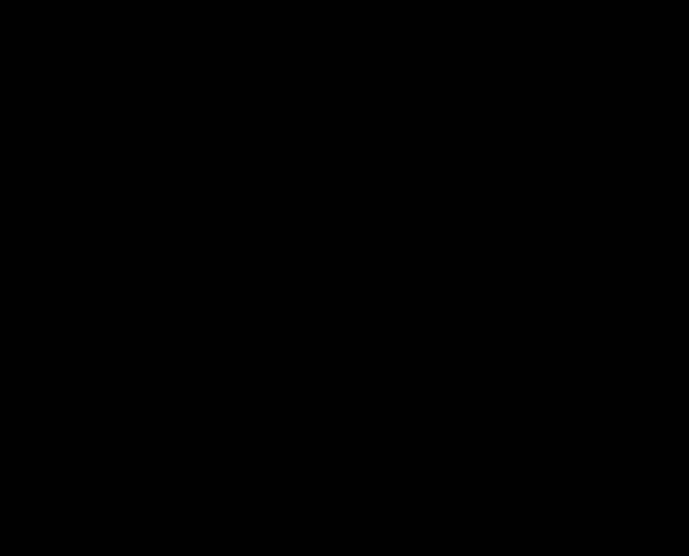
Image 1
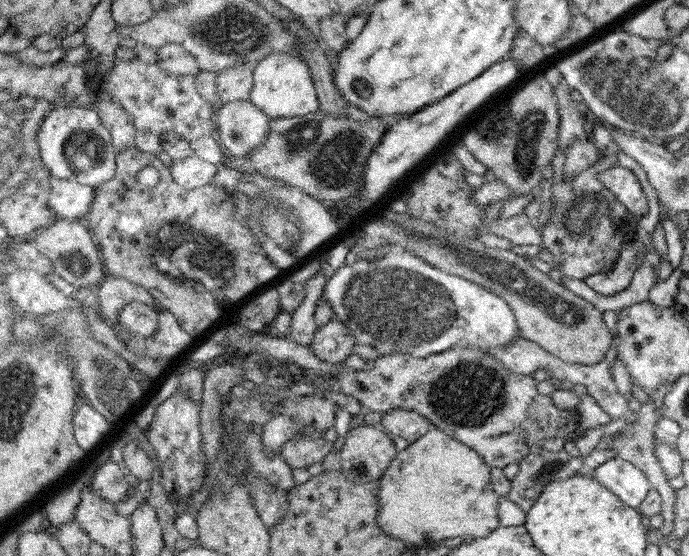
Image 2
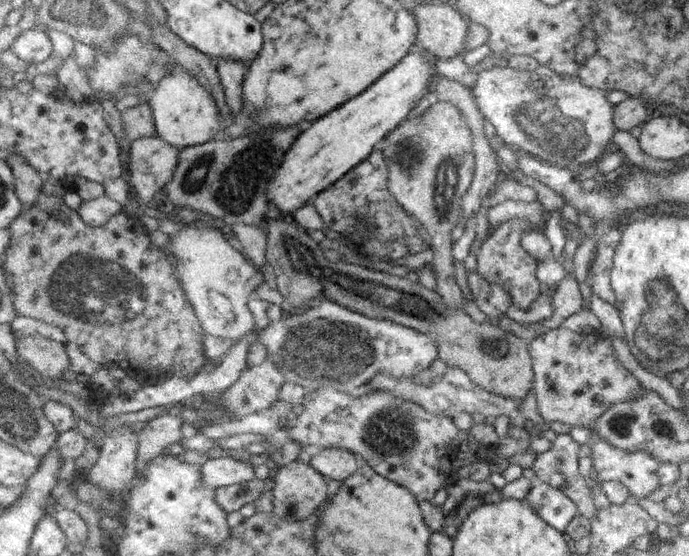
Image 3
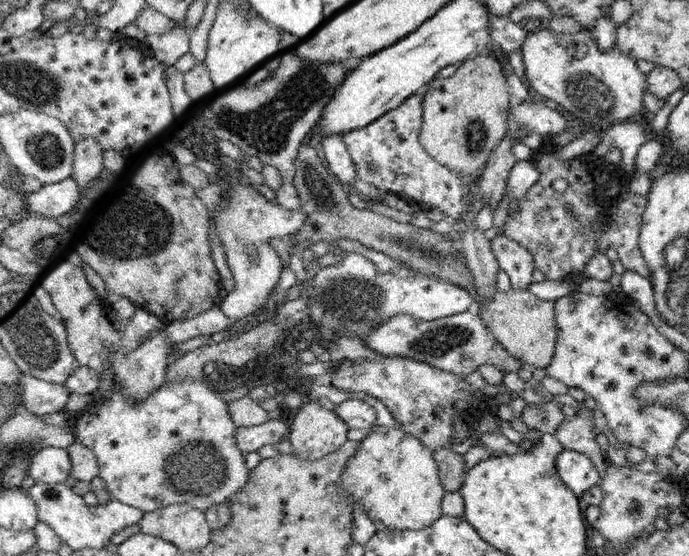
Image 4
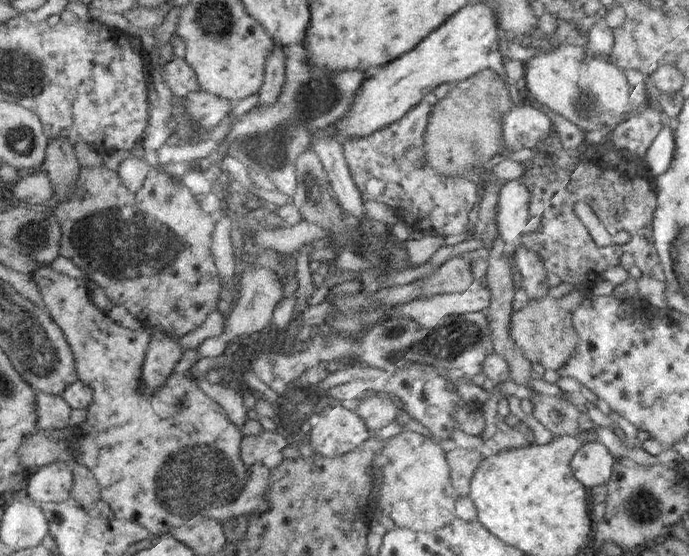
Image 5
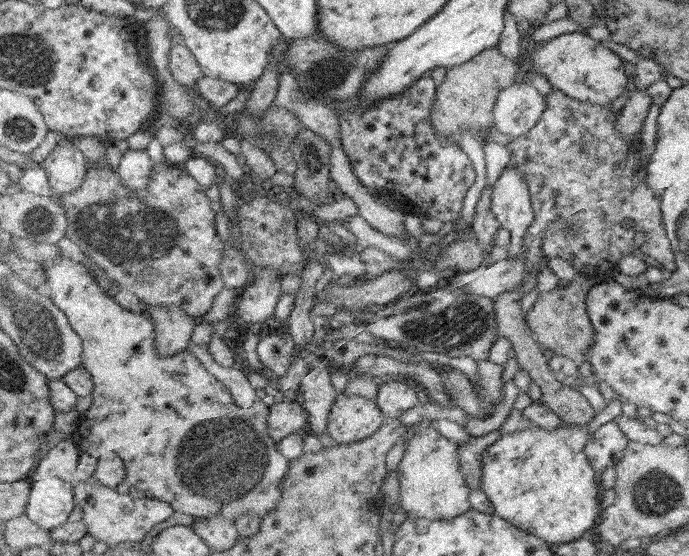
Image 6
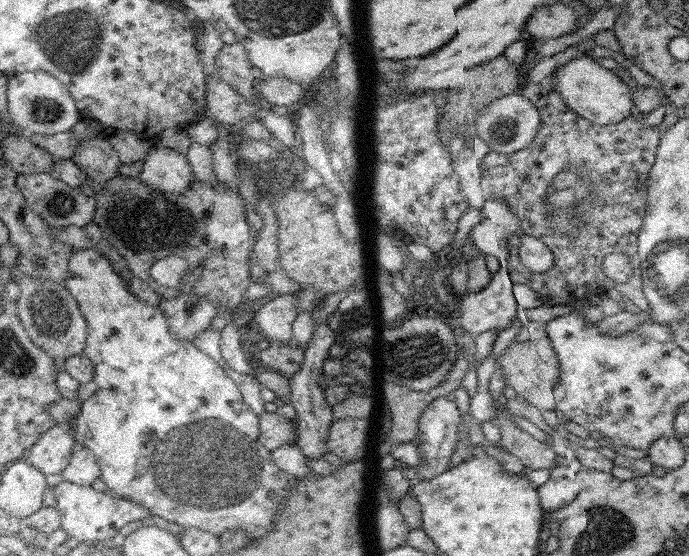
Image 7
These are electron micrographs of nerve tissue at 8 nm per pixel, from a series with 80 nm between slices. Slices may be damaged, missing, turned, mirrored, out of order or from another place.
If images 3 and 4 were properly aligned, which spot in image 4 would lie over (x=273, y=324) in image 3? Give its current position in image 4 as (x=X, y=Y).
(x=297, y=268)

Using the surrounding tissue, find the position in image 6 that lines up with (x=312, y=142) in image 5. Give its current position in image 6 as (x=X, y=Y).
(x=315, y=126)

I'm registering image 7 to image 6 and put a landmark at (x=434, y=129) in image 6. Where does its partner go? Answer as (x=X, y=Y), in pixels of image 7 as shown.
(x=427, y=154)

